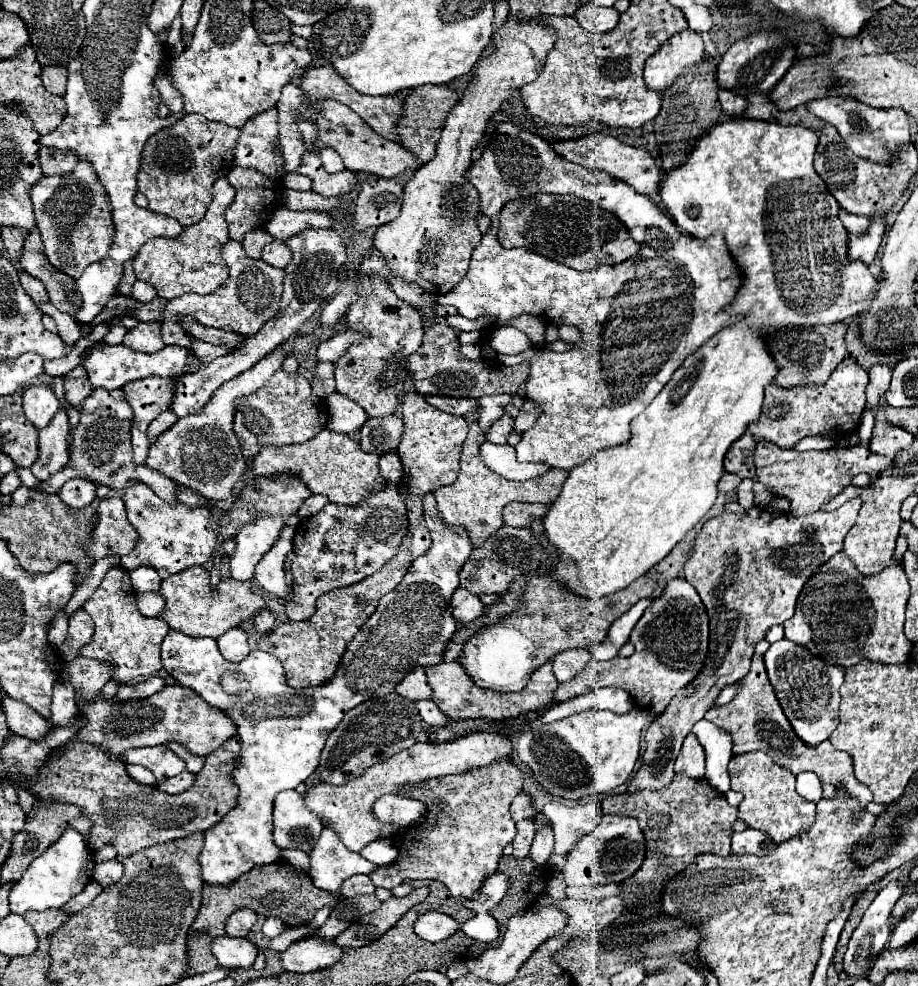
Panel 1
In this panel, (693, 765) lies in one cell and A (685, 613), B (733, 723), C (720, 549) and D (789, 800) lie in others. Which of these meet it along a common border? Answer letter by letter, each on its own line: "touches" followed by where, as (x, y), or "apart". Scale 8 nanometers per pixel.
A: apart
B: apart
C: touches (678, 753)
D: apart

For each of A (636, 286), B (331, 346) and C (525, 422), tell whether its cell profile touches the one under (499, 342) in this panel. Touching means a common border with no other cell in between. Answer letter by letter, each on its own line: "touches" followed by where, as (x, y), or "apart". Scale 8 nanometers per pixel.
A: touches (492, 334)
B: apart
C: apart

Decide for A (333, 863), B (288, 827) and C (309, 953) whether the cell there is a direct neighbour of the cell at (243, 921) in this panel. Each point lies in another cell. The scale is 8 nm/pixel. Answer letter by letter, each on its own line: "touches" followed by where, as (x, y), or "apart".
A: apart
B: apart
C: apart

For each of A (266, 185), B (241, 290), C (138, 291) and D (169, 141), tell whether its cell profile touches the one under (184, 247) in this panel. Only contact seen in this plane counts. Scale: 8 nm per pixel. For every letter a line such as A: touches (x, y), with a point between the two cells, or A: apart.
A: touches (229, 205)
B: touches (219, 286)
C: touches (150, 284)
D: touches (208, 205)

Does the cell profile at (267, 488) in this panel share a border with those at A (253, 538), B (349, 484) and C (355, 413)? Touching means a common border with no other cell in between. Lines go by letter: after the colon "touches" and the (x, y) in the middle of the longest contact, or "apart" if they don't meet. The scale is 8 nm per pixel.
A: touches (264, 517)
B: touches (290, 476)
C: apart

